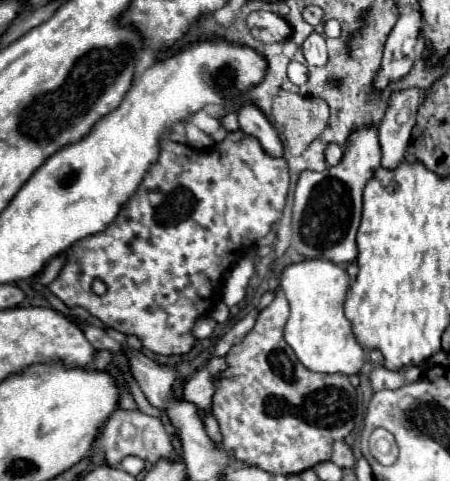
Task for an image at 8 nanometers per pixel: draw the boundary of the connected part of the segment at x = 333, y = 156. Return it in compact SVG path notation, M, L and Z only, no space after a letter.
M329 144L329 146L327 146L327 150L325 150L325 160L327 160L329 166L335 166L335 164L341 160L341 156L343 156L343 148L341 148L341 146L337 146L337 144Z

